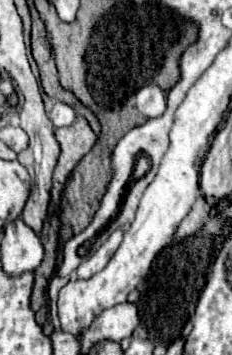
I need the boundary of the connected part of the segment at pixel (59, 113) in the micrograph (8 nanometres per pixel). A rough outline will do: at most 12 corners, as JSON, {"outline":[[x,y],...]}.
{"outline":[[55,102],[49,118],[55,128],[69,126],[75,110]]}

